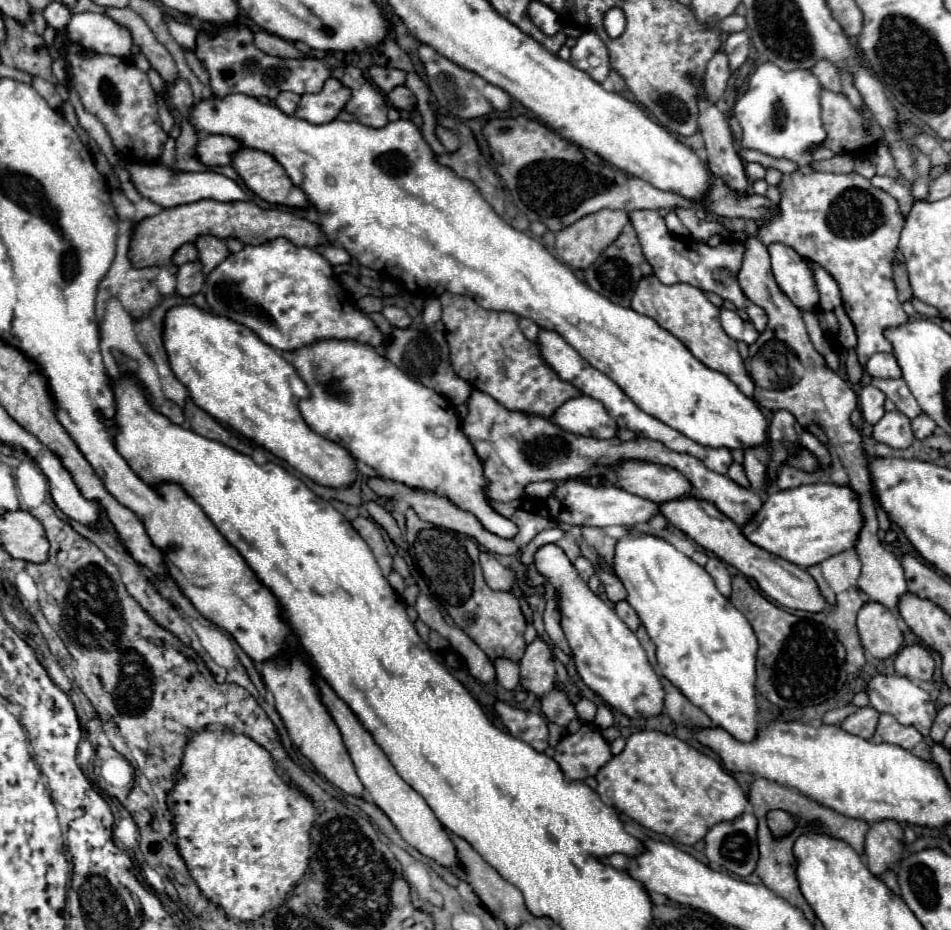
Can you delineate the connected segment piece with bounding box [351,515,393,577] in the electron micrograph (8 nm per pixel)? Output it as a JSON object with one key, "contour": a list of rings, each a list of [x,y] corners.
{"contour":[[[367,515],[355,517],[355,519],[351,521],[351,525],[353,525],[353,527],[357,529],[357,533],[367,541],[367,545],[371,547],[371,551],[373,551],[373,555],[375,555],[375,559],[377,559],[381,571],[383,571],[383,575],[387,577],[387,575],[391,573],[393,559],[391,559],[391,555],[389,555],[389,551],[387,551],[387,545],[385,545],[385,541],[383,541],[381,531],[377,529],[377,525],[375,525]]]}

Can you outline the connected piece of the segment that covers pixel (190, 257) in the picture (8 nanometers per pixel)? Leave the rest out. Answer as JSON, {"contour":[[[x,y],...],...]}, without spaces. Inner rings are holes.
{"contour":[[[187,243],[187,245],[183,245],[183,247],[177,249],[177,253],[175,253],[175,257],[173,257],[173,263],[175,263],[175,265],[185,265],[185,263],[189,263],[189,261],[195,261],[197,257],[199,257],[197,247],[195,247],[193,243]]]}

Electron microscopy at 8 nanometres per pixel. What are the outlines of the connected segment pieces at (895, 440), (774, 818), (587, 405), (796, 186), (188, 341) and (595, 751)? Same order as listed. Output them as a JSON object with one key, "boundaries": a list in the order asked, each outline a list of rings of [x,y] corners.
{"boundaries":[[[[889,411],[881,417],[881,421],[873,429],[873,437],[879,443],[885,443],[893,449],[907,449],[915,435],[911,429],[911,421],[899,413],[899,411]]],[[[771,811],[767,815],[767,821],[769,821],[769,829],[773,831],[775,837],[789,835],[793,831],[793,827],[795,827],[795,819],[785,811]]],[[[579,395],[567,401],[567,405],[561,405],[553,421],[561,429],[595,439],[611,439],[619,431],[615,419],[605,411],[603,403],[587,395]]],[[[795,171],[791,175],[783,175],[779,189],[783,193],[783,199],[779,203],[781,213],[775,215],[767,225],[763,225],[759,229],[757,237],[765,245],[783,243],[783,245],[795,249],[801,257],[807,257],[807,259],[823,265],[833,275],[833,279],[837,281],[837,285],[841,289],[843,307],[857,331],[857,339],[859,339],[857,357],[859,357],[861,365],[865,365],[873,353],[879,353],[879,351],[889,353],[891,343],[883,337],[883,329],[903,325],[909,319],[897,299],[897,291],[895,291],[895,283],[893,283],[893,259],[895,259],[895,251],[897,251],[899,233],[905,225],[905,219],[897,211],[897,201],[887,191],[873,187],[871,181],[861,177],[859,173],[835,175],[835,173],[815,171],[811,175],[803,175],[803,173]]],[[[175,305],[167,311],[163,321],[163,345],[175,377],[189,389],[195,405],[199,405],[211,417],[237,429],[239,433],[271,451],[275,457],[287,461],[293,469],[307,475],[319,485],[347,487],[353,483],[357,469],[347,449],[325,437],[319,437],[303,421],[297,403],[299,399],[307,397],[307,387],[303,385],[303,381],[299,381],[293,365],[281,353],[275,353],[273,347],[263,343],[251,329],[231,321],[229,317],[203,311],[197,305]]],[[[583,723],[575,733],[565,733],[553,755],[567,781],[585,781],[587,777],[595,777],[611,757],[609,743],[593,723]]]]}

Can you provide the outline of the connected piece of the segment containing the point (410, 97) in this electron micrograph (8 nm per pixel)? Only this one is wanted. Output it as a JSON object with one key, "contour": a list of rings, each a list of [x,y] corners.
{"contour":[[[401,85],[401,87],[395,87],[389,95],[389,101],[391,101],[391,105],[393,107],[397,107],[399,111],[403,109],[403,111],[413,111],[415,109],[415,95],[405,87],[405,85]]]}

